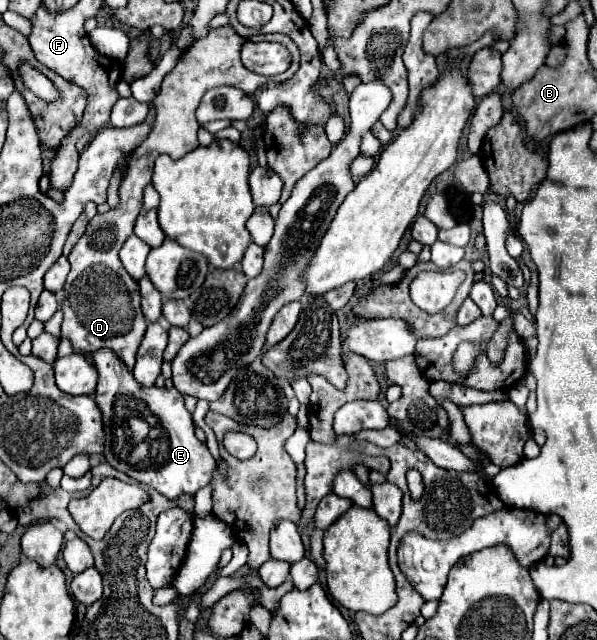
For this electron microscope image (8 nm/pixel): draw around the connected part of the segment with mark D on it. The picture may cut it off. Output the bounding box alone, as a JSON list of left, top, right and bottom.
[61,26,271,368]

